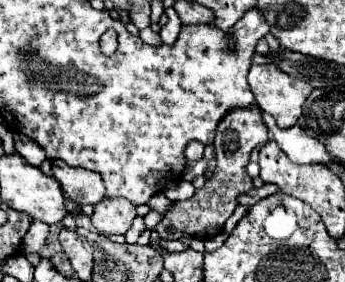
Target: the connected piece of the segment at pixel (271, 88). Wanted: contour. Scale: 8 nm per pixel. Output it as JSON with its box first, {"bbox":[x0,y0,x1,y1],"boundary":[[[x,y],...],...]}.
{"bbox":[247,63,313,129],"boundary":[[[273,63],[251,65],[247,79],[257,105],[273,115],[281,129],[289,129],[297,123],[303,103],[313,91],[309,83],[289,77]]]}

